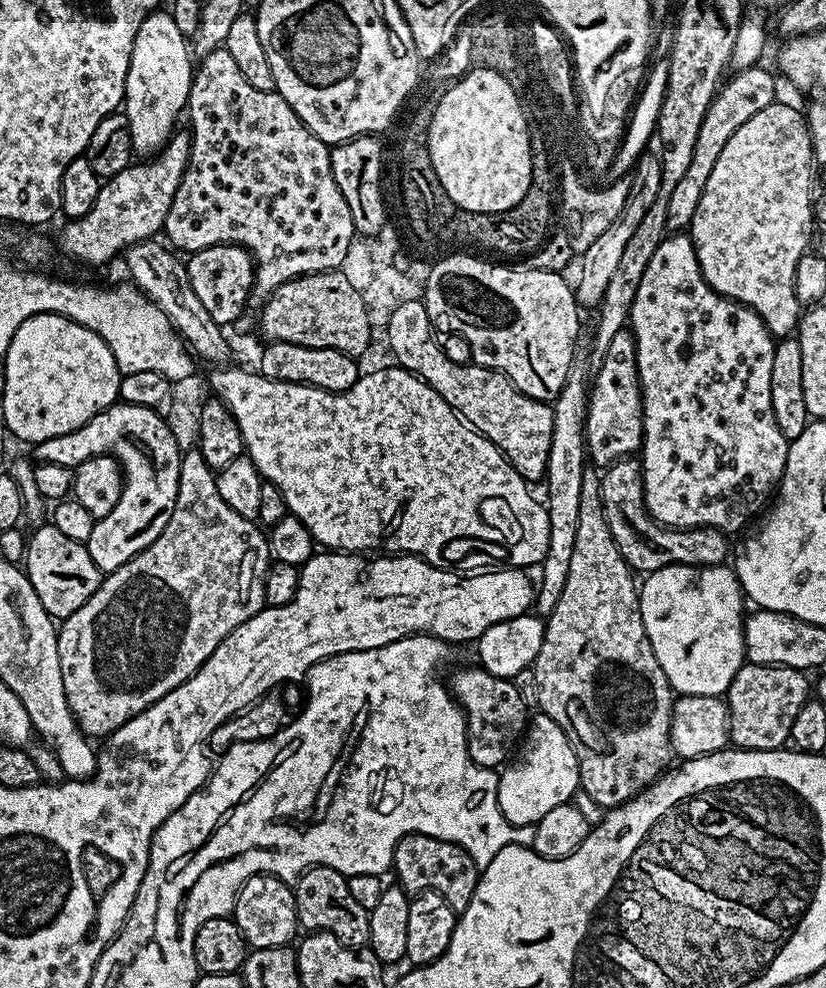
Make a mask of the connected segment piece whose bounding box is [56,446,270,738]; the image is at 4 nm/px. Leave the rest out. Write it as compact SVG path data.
M199 447L187 449L180 458L178 494L174 502L174 510L162 534L158 534L158 538L154 538L154 542L150 542L150 546L143 548L134 558L118 566L118 570L107 573L101 579L100 588L96 593L77 612L63 617L59 625L56 637L58 638L58 666L62 670L62 686L66 690L66 702L72 711L72 717L85 736L89 738L111 736L114 730L118 730L130 718L134 718L142 710L158 702L158 698L170 694L170 690L189 680L235 628L242 626L242 622L254 618L254 614L262 611L266 606L264 583L270 567L270 551L269 537L260 531L262 531L261 525L256 520L247 520L245 516L238 514L224 501L222 494L218 494L218 486L210 475L208 463L206 458L202 458Z

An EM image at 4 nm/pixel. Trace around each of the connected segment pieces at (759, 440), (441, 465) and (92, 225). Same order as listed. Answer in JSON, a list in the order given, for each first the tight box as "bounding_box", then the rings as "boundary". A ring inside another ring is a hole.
[{"bounding_box":[630,234,790,534],"boundary":[[[688,234],[665,235],[647,263],[638,292],[634,295],[630,331],[636,340],[636,369],[644,411],[644,443],[638,453],[638,463],[640,471],[644,473],[644,504],[648,507],[648,513],[656,523],[663,524],[666,528],[716,528],[719,532],[733,534],[764,503],[769,503],[768,495],[777,491],[788,457],[790,441],[782,434],[782,430],[778,430],[778,422],[774,422],[774,406],[770,402],[770,370],[774,370],[776,349],[772,333],[753,308],[718,294],[708,285],[700,269],[691,235]]]},{"bounding_box":[212,366,550,574],"boundary":[[[220,366],[215,369],[216,372],[212,376],[212,388],[217,397],[224,401],[225,406],[230,410],[230,414],[234,414],[234,418],[238,422],[238,430],[242,430],[242,438],[244,439],[244,451],[249,460],[252,461],[252,465],[255,466],[260,472],[261,477],[267,483],[278,486],[278,490],[282,494],[282,498],[286,502],[289,513],[296,516],[298,521],[302,522],[306,530],[311,534],[313,541],[321,549],[335,550],[337,552],[351,552],[353,554],[372,554],[377,550],[383,550],[388,554],[411,554],[414,556],[421,556],[426,562],[433,564],[435,568],[446,568],[449,570],[459,570],[464,574],[472,574],[477,570],[488,570],[493,566],[511,566],[513,568],[519,568],[521,570],[531,569],[531,564],[536,564],[545,559],[548,555],[548,543],[550,542],[550,522],[548,521],[548,510],[543,503],[540,504],[532,497],[529,481],[525,480],[523,476],[519,476],[514,469],[510,461],[496,449],[495,446],[488,441],[487,438],[481,432],[477,432],[476,429],[468,427],[456,412],[446,403],[441,396],[439,396],[435,390],[433,390],[425,380],[421,380],[419,376],[415,376],[413,372],[408,372],[406,369],[399,366],[391,366],[392,368],[380,368],[377,372],[365,371],[361,375],[360,379],[354,382],[354,386],[350,386],[344,392],[327,392],[324,388],[315,388],[313,384],[301,384],[299,382],[293,382],[291,380],[271,380],[265,376],[260,375],[259,371],[252,370],[247,372],[244,368],[232,368],[233,366]]]},{"bounding_box":[56,130,192,264],"boundary":[[[177,130],[172,133],[168,143],[155,153],[154,158],[147,162],[133,162],[123,168],[117,176],[105,179],[98,190],[98,198],[94,198],[94,206],[90,206],[90,214],[79,218],[69,219],[68,224],[60,228],[56,236],[56,244],[64,256],[72,260],[81,260],[84,264],[108,264],[116,255],[126,253],[128,248],[136,243],[150,240],[163,229],[166,214],[170,210],[170,202],[174,202],[174,194],[182,182],[182,174],[186,174],[186,166],[192,153],[192,134],[188,130]]]}]

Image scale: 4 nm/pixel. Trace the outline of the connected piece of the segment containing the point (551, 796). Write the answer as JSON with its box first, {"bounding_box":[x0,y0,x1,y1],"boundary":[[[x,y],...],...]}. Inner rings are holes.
{"bounding_box":[498,715,580,826],"boundary":[[[533,715],[514,759],[499,773],[499,778],[498,806],[512,824],[534,826],[546,818],[554,806],[569,803],[573,799],[572,795],[580,788],[580,771],[578,758],[562,726],[558,726],[558,722],[549,716]]]}

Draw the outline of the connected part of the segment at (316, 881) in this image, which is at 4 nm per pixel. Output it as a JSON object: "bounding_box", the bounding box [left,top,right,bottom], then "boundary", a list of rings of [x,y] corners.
{"bounding_box":[294,865,370,948],"boundary":[[[316,865],[307,868],[294,881],[296,897],[296,922],[301,929],[308,932],[329,932],[351,948],[363,948],[368,944],[370,934],[370,918],[368,911],[358,903],[354,894],[350,894],[348,877],[330,866]]]}

